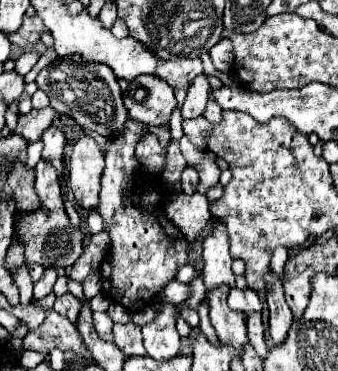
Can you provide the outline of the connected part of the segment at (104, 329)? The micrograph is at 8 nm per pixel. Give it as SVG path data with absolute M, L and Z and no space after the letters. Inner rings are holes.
M93 313L93 327L103 341L113 341L113 321L107 313Z

